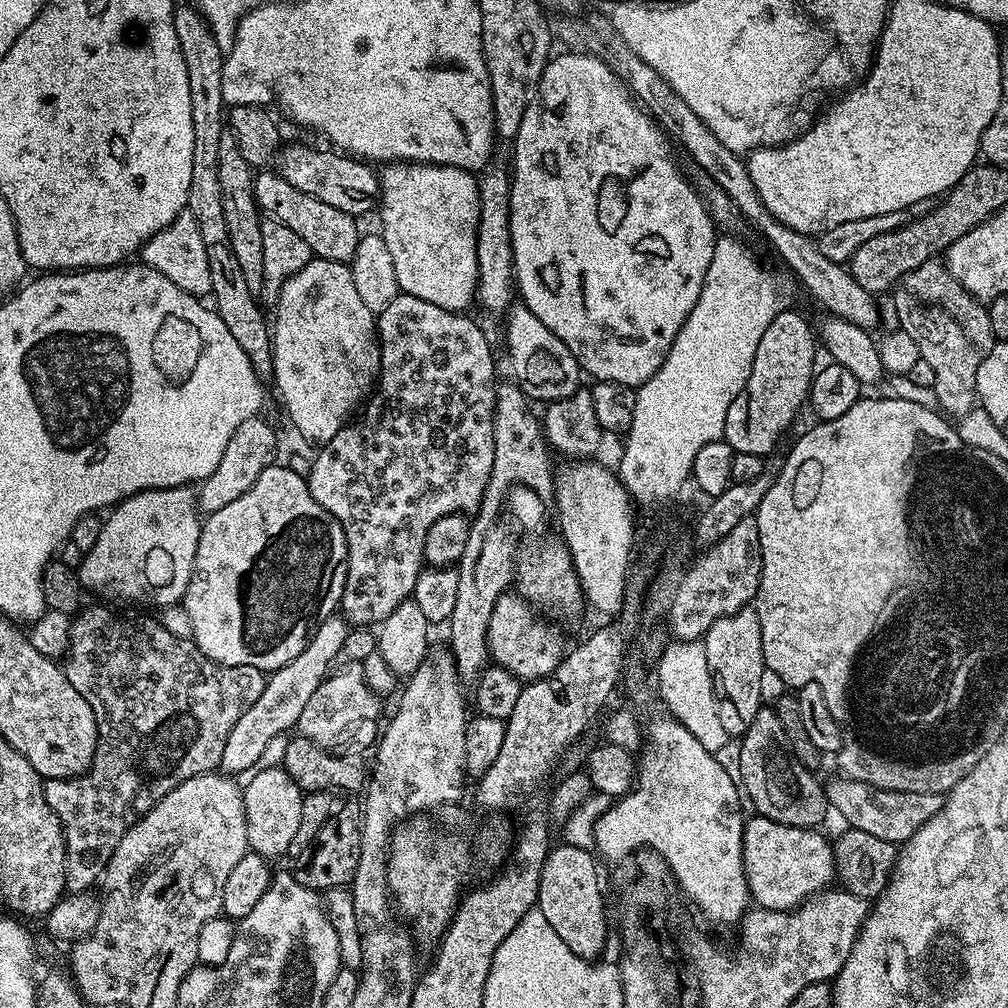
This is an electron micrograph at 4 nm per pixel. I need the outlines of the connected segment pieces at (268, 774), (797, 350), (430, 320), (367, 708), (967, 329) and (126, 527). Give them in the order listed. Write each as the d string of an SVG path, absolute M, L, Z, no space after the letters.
M284 767L263 768L253 771L247 777L248 784L243 785L248 847L265 858L287 857L302 826L305 793L301 792L298 782L290 778Z
M782 310L774 322L766 326L766 334L762 334L762 342L758 342L758 354L754 354L754 366L750 366L750 378L746 378L746 386L738 398L730 402L730 410L726 410L722 438L733 453L769 455L768 451L791 424L796 411L805 407L818 367L816 348L818 350L818 340L813 325L811 328L796 312Z
M398 294L386 310L376 316L376 331L380 337L380 375L378 387L371 393L364 417L353 419L345 424L330 442L326 442L317 452L312 469L306 472L308 489L314 494L314 502L322 506L342 526L346 534L348 547L348 569L346 570L346 586L342 590L339 611L352 626L376 626L396 610L396 606L412 595L418 574L424 568L424 550L426 534L430 527L443 516L452 512L461 514L475 513L484 497L488 479L494 466L494 414L496 413L496 360L492 357L492 344L488 336L464 312L451 312L442 306L434 306L434 302L422 302L422 298L414 298Z
M350 664L341 667L339 670L333 671L324 679L322 686L318 686L318 690L314 690L314 695L310 697L310 702L306 702L306 707L302 710L302 718L298 718L298 722L296 723L299 735L310 738L310 742L314 742L315 744L325 746L344 744L348 740L348 735L355 728L360 728L363 724L368 724L371 720L376 720L380 716L381 697L374 695L370 690L370 686L366 686L363 667L359 664Z
M937 259L927 260L922 266L918 266L917 270L904 275L893 287L892 295L890 302L895 306L897 327L917 343L921 360L929 363L933 369L934 386L931 391L936 396L939 409L945 415L953 416L952 418L959 418L972 411L976 404L978 367L996 343L987 307L981 301L973 299L965 288L950 275L947 267Z
M191 487L155 488L149 492L135 492L103 517L98 540L84 554L84 560L78 569L81 589L85 593L93 592L94 595L101 596L104 599L101 601L104 602L129 600L132 604L149 604L153 610L181 603L194 570L201 523L198 496Z

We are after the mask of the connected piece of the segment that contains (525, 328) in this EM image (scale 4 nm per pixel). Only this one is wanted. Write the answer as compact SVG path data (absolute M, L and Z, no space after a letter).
M523 302L513 303L506 313L506 319L504 338L508 342L508 360L516 375L513 376L515 383L519 384L529 401L565 400L581 391L581 366L574 354L570 354L566 342L562 342L562 338L558 338L554 330L549 330Z

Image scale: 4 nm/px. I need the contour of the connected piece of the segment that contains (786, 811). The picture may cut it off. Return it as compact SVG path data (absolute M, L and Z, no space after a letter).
M762 706L758 710L758 714L754 717L754 719L750 722L750 726L746 731L744 731L744 735L742 739L739 741L740 744L740 776L738 772L738 780L742 785L743 795L746 797L747 803L748 800L753 804L755 811L759 813L759 815L765 816L766 818L770 818L774 822L782 822L786 826L798 826L799 828L816 828L820 826L820 823L824 820L824 815L829 815L830 805L828 802L828 798L825 792L825 789L822 787L822 784L819 784L818 781L815 780L813 773L809 771L809 769L805 768L803 764L800 763L799 760L796 759L795 756L792 755L791 751L781 741L784 740L784 731L782 730L782 726L778 722L778 718L776 717L775 711L771 707Z

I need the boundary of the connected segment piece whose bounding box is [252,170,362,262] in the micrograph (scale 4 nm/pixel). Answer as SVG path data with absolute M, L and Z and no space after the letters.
M257 171L252 193L256 195L256 204L261 213L290 226L290 230L294 230L294 234L298 234L298 238L304 239L306 246L310 246L313 257L348 262L351 261L354 250L358 250L362 229L356 225L359 224L357 217L342 210L334 210L334 206L326 206L326 202L318 202L318 198L310 194L302 194L302 190L290 186L290 182L286 182L279 171Z

